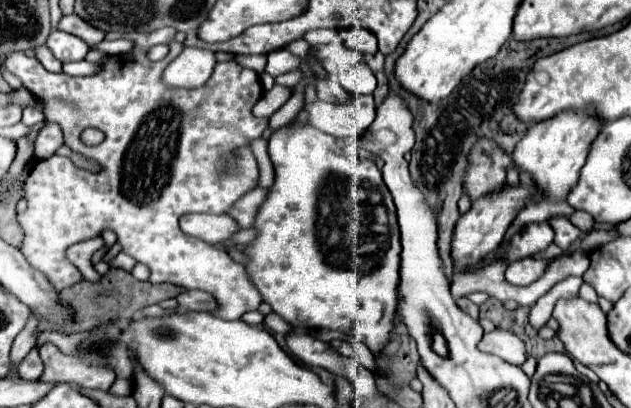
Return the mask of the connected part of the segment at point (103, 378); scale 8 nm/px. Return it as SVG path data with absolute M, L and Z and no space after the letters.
M44 343L38 347L38 351L44 361L42 381L76 383L80 387L108 391L116 379L114 371L102 363L100 353L94 349L86 351L82 357L68 357L60 353L56 345Z

